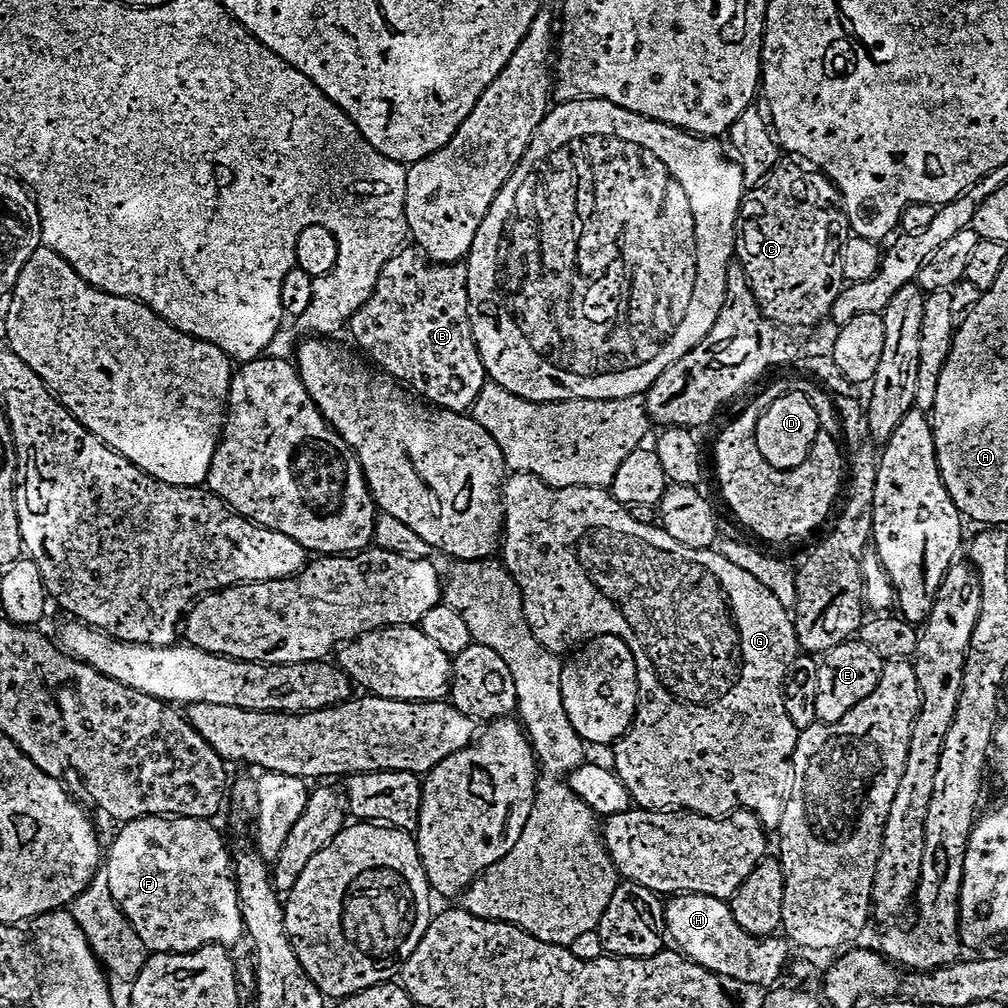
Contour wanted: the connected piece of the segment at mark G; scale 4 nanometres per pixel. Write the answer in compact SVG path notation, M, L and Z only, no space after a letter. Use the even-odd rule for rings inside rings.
M512 472L502 485L502 552L503 548L504 556L502 555L502 563L508 569L509 574L514 578L514 582L518 586L520 597L522 598L522 606L524 607L524 617L528 624L640 624L640 632L636 632L636 655L633 656L634 666L636 667L636 717L632 720L632 724L628 727L627 732L619 740L615 741L614 749L616 748L616 753L613 754L612 761L610 761L617 778L620 779L622 786L628 791L629 801L637 808L646 808L649 810L683 810L686 812L697 812L700 816L714 816L717 818L743 810L754 813L764 829L779 829L784 802L790 787L792 755L796 749L796 738L798 735L798 731L790 718L786 718L786 706L784 705L784 693L782 691L784 675L788 673L788 667L798 655L796 626L789 609L784 608L782 602L778 602L778 598L774 598L774 594L770 594L770 590L766 590L766 586L762 586L762 582L758 582L758 578L754 578L754 574L742 570L742 566L734 566L734 562L727 560L721 552L716 551L715 547L690 549L686 545L683 545L682 542L676 542L670 534L664 532L655 523L647 524L646 522L638 522L638 518L634 518L631 511L625 505L618 503L614 499L607 487L558 488L553 490L550 485L542 482L534 474L530 474L529 472Z

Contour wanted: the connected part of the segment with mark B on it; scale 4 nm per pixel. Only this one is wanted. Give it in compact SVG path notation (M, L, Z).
M401 247L388 259L386 266L382 266L382 274L372 287L372 293L346 328L352 331L357 346L377 369L385 368L380 370L437 409L467 413L486 383L486 373L468 321L468 270L463 263L429 262L415 247Z

